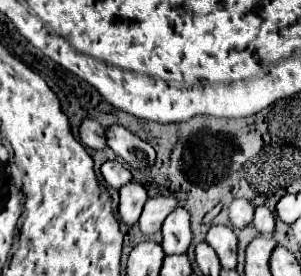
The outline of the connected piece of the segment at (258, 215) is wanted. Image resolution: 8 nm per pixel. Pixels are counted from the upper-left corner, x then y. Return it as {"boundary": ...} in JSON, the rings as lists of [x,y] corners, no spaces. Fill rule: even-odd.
{"boundary":[[[264,205],[256,207],[256,211],[254,211],[254,219],[252,219],[252,225],[254,225],[260,233],[270,235],[270,233],[274,231],[274,213],[272,213],[268,207],[264,207]]]}

